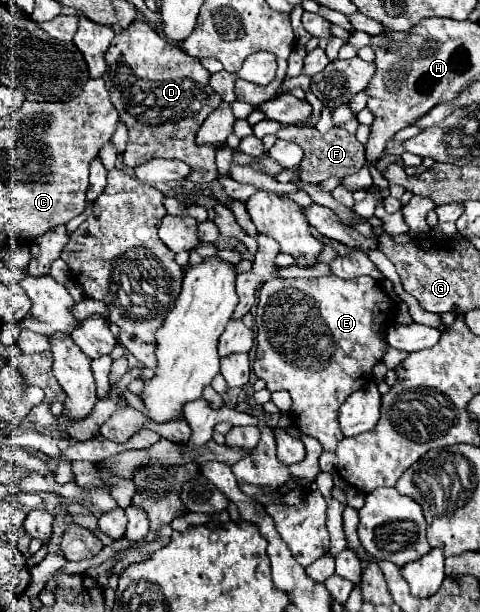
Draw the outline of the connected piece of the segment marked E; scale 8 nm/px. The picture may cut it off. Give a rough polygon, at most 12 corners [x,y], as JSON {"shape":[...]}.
{"shape":[[372,277],[268,279],[254,373],[334,451],[396,305]]}

